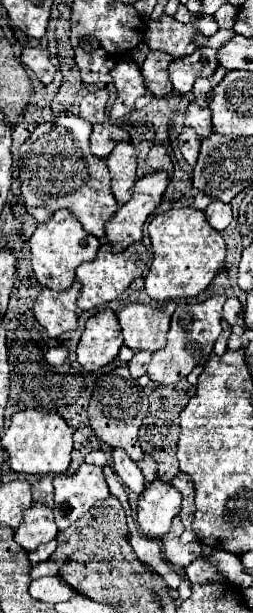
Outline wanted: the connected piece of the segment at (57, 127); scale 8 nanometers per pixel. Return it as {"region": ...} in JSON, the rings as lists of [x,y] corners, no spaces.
{"region":[[[75,115],[55,117],[35,127],[19,149],[21,195],[27,211],[39,221],[49,221],[57,209],[69,209],[83,223],[83,229],[97,239],[105,235],[105,223],[117,213],[111,193],[111,177],[103,159],[89,153],[91,123]]]}

